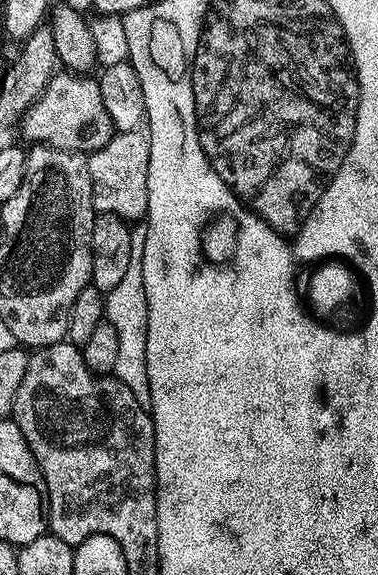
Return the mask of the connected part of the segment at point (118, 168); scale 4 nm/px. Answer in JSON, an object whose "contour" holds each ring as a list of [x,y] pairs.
{"contour":[[[141,129],[126,133],[114,132],[113,138],[95,152],[88,154],[89,174],[93,188],[93,207],[97,213],[113,213],[130,223],[137,223],[148,214],[147,163],[149,139]]]}

